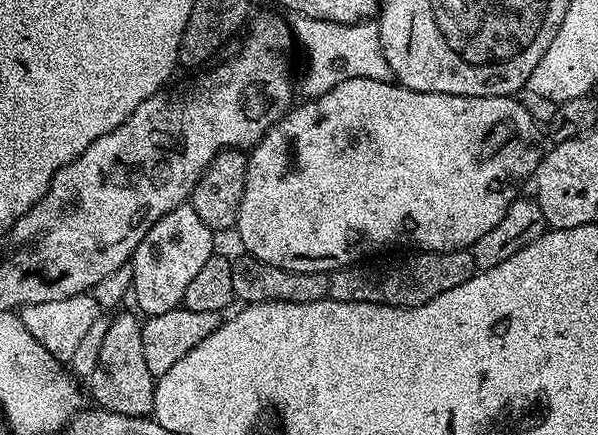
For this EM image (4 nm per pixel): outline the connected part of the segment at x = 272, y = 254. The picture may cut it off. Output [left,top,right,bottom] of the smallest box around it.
[236,78,540,274]

